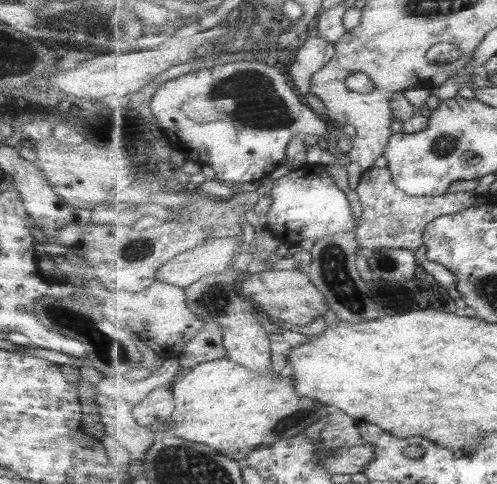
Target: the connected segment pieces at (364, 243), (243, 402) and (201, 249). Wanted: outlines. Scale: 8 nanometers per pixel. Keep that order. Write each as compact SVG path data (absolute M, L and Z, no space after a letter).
M377 166L362 172L356 192L362 204L356 237L362 254L367 258L381 248L403 247L416 250L424 245L424 232L428 224L440 216L454 215L472 208L479 196L474 190L447 193L440 197L413 196L397 186L392 171Z
M226 356L198 364L170 385L176 400L171 433L221 450L228 458L245 461L257 446L298 436L327 416L327 406L311 398L301 398L295 384L292 376L282 377L273 371L257 374Z
M237 237L213 239L213 241L198 245L193 250L179 254L172 261L164 264L157 272L156 282L171 284L173 286L191 286L193 282L207 274L219 274L226 272L233 263L236 249L239 246Z

